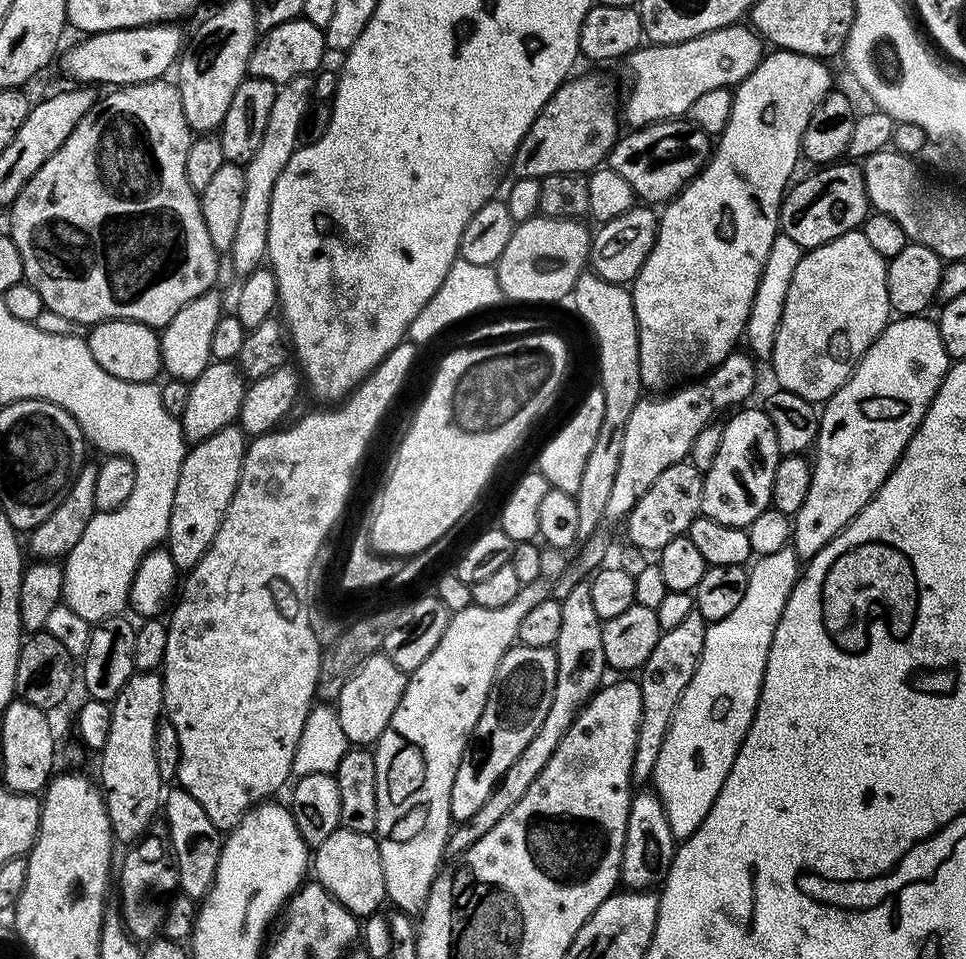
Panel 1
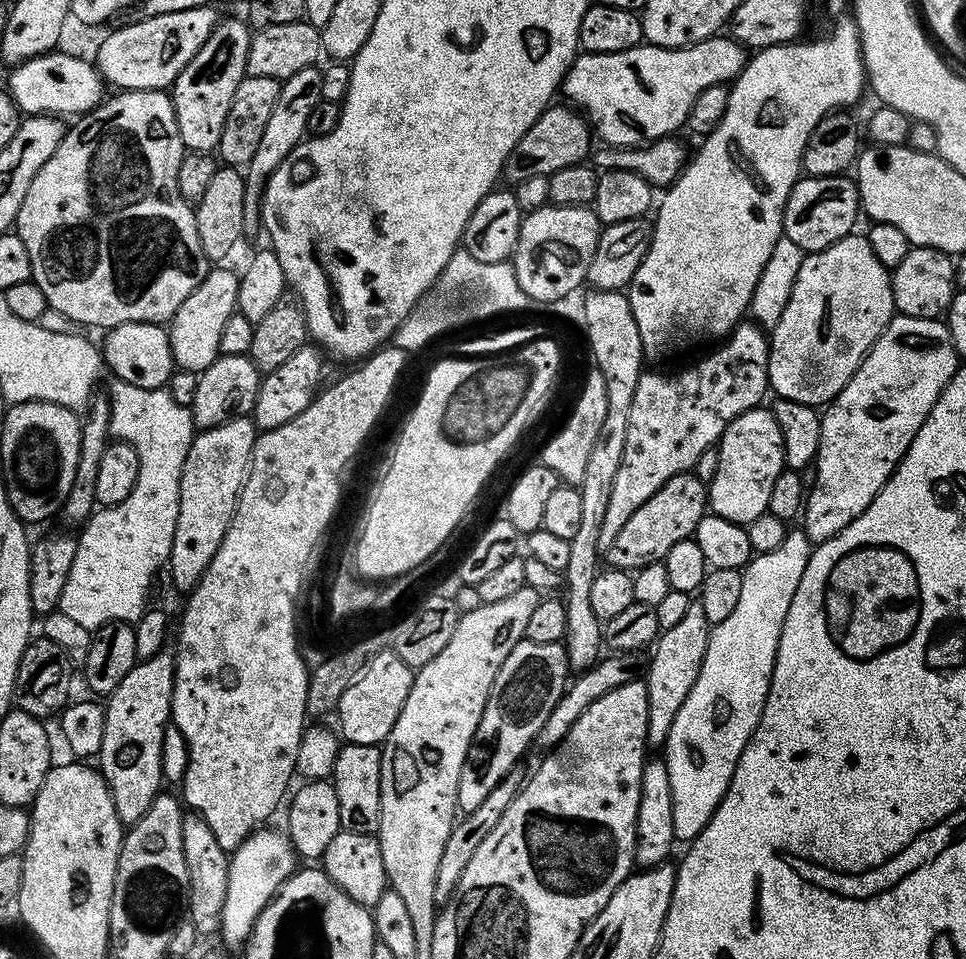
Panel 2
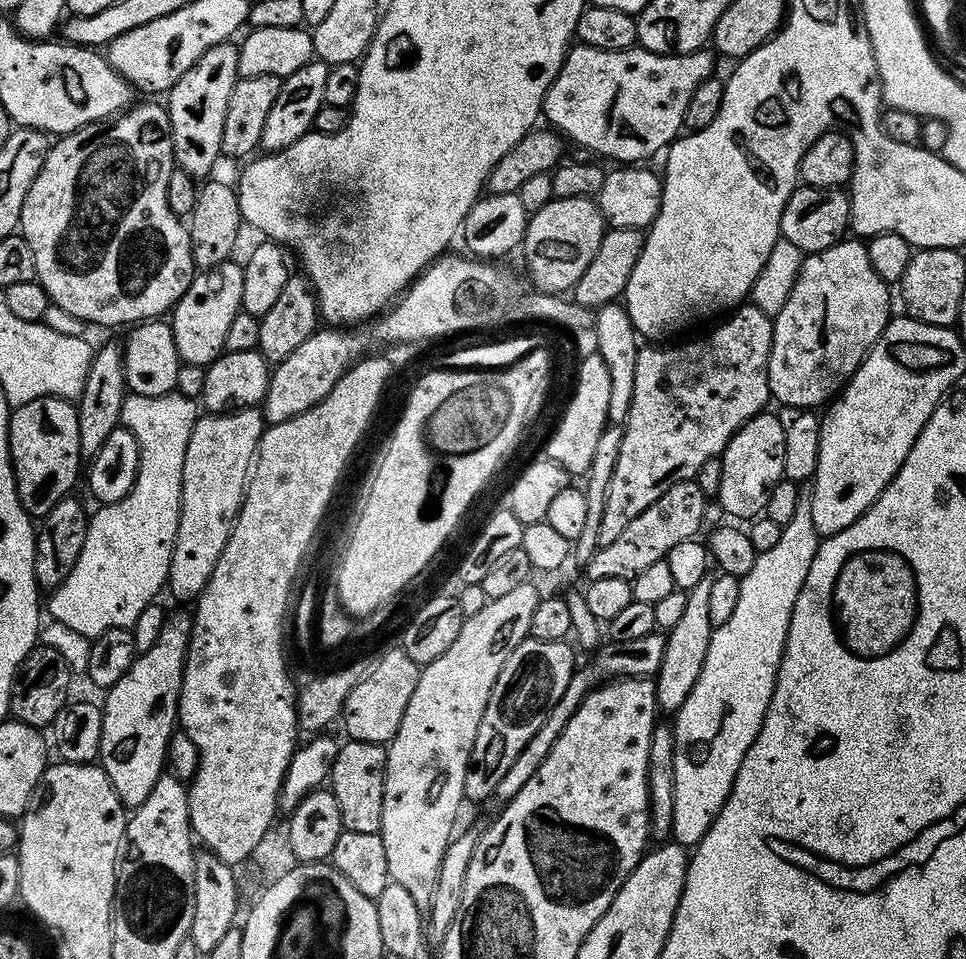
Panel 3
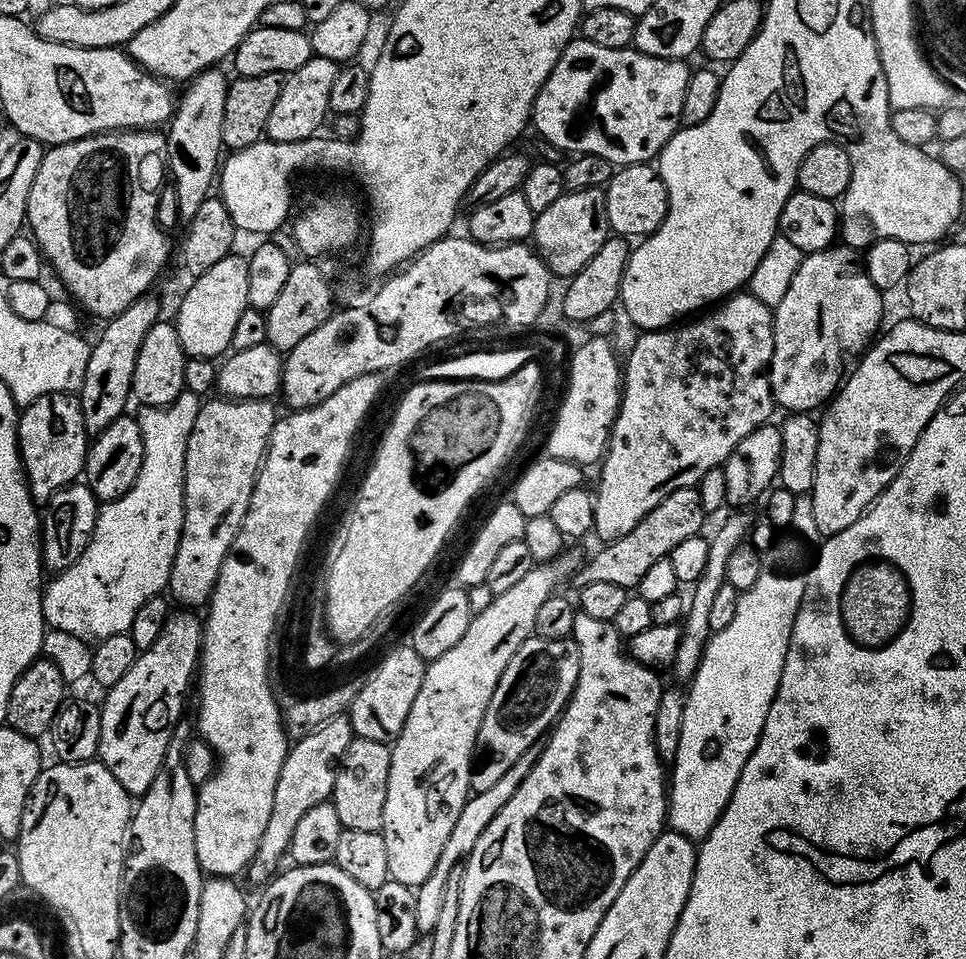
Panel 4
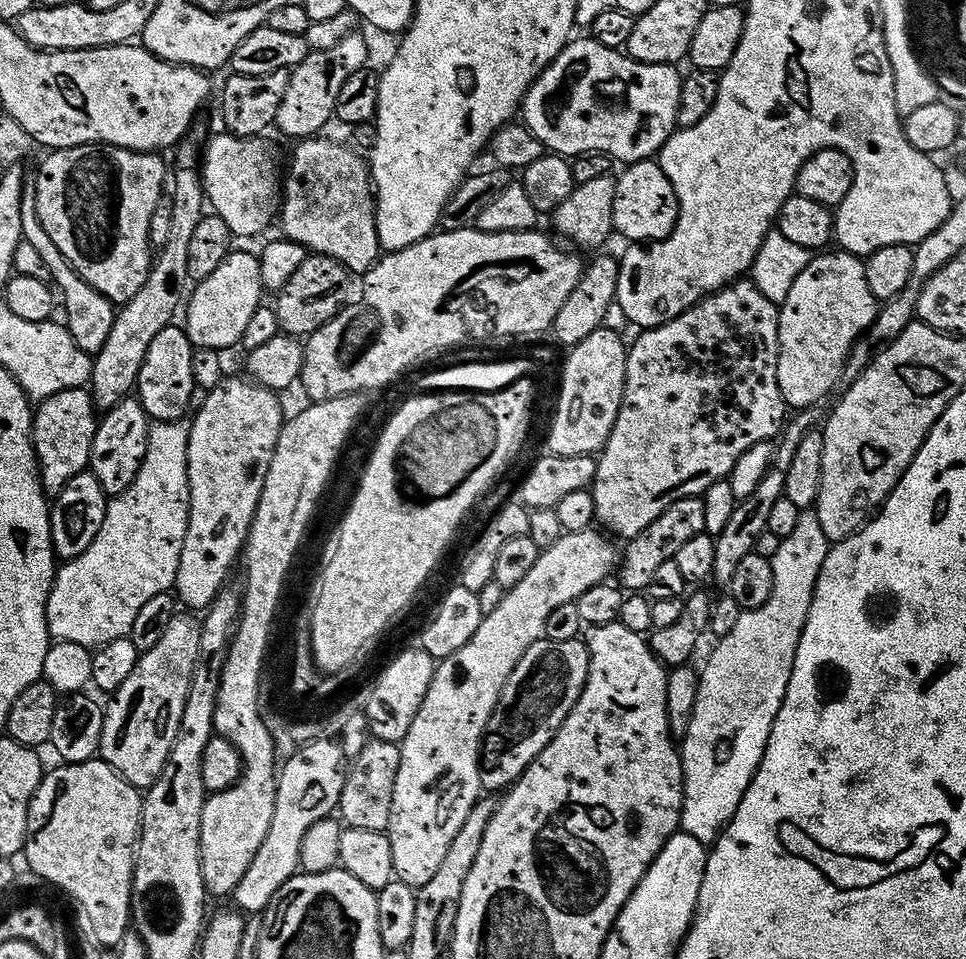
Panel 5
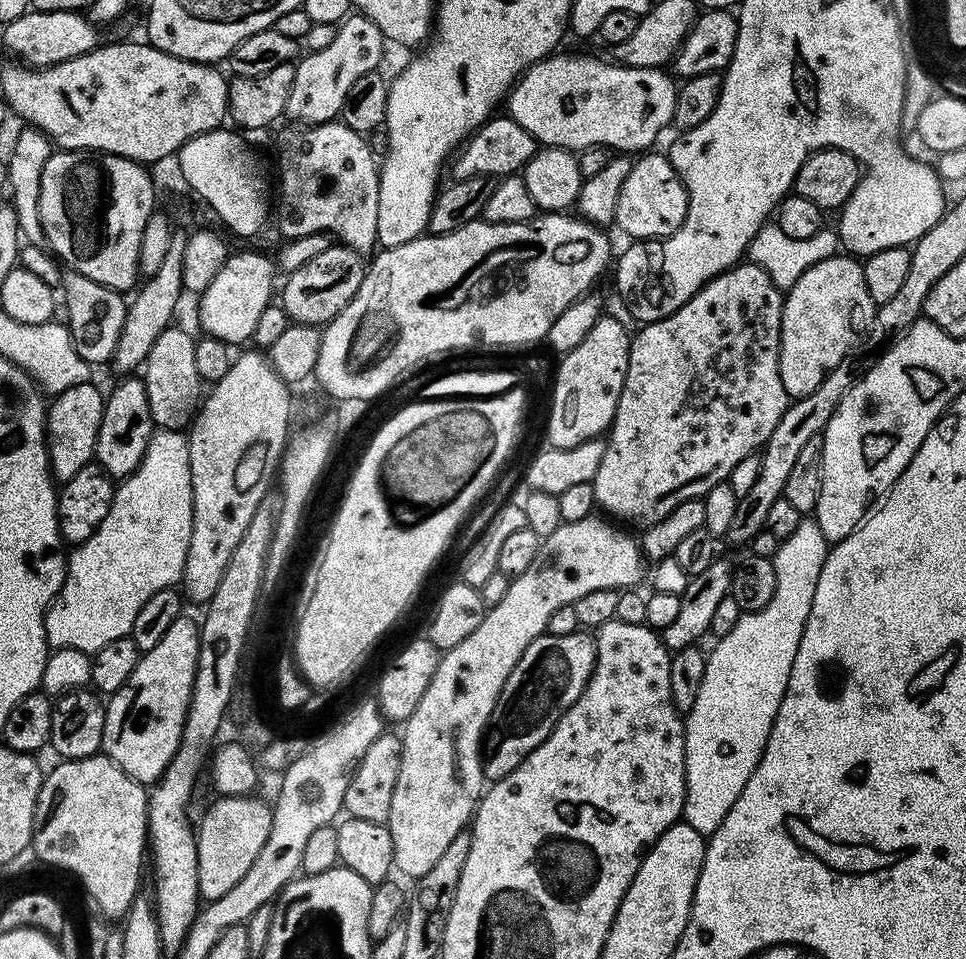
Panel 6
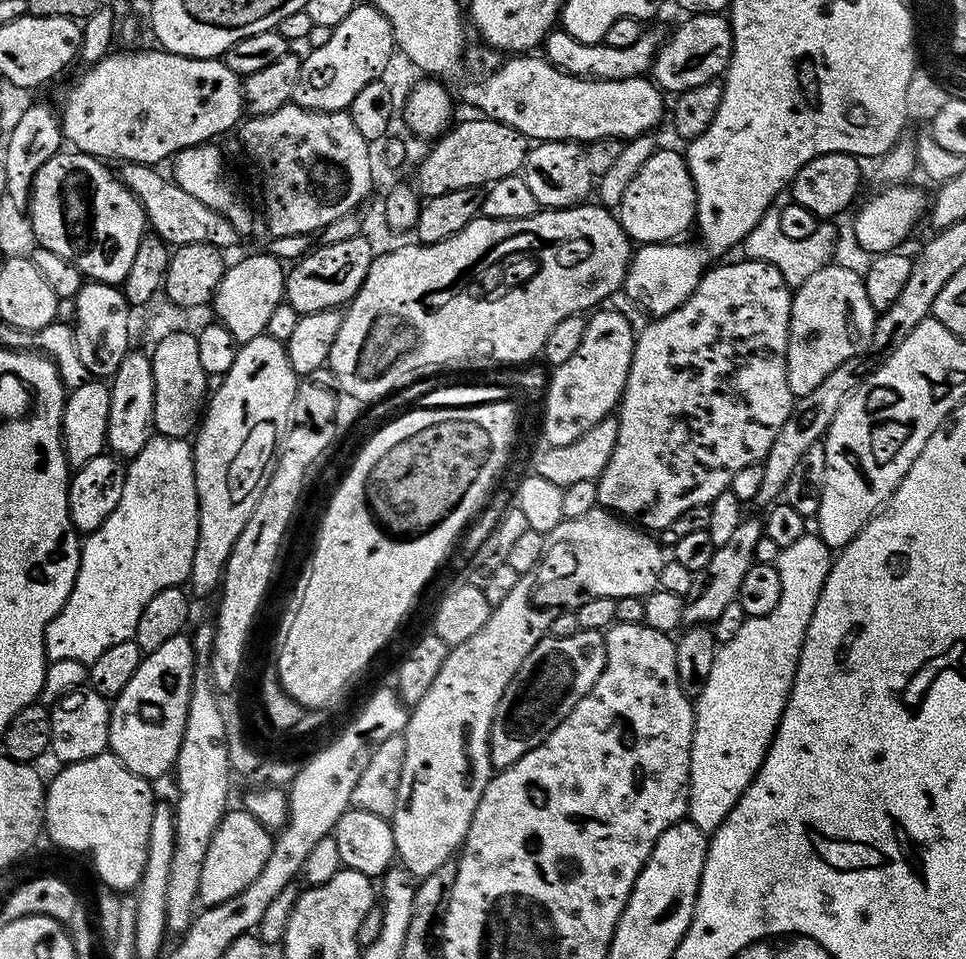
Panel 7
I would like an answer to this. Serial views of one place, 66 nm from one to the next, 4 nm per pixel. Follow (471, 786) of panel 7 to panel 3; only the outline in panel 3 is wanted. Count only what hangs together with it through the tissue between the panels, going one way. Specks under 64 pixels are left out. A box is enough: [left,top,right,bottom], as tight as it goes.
[379,583,540,914]

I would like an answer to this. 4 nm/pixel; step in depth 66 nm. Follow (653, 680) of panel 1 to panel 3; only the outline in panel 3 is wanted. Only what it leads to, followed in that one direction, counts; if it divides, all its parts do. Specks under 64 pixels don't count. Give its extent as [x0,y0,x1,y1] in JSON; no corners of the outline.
[654,575,714,713]

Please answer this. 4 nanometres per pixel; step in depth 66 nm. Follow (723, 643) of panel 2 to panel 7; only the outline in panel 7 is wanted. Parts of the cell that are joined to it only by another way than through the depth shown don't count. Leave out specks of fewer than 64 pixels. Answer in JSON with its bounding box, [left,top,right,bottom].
[687,534,833,834]

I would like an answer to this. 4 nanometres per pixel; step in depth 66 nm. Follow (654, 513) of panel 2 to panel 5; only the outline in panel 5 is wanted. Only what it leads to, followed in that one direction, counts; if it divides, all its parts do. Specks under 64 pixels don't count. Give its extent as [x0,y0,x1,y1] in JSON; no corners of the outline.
[618,496,704,590]

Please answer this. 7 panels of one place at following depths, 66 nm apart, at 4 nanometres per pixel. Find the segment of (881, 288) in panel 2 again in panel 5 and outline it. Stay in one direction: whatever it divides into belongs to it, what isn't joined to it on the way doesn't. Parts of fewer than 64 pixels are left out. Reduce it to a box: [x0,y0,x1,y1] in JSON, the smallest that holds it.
[778,250,878,410]

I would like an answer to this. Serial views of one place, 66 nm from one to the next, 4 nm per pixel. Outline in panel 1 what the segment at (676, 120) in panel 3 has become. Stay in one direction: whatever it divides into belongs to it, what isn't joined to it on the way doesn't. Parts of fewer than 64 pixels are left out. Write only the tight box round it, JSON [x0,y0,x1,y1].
[622,22,765,129]

